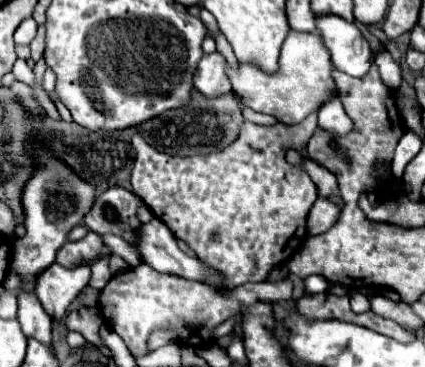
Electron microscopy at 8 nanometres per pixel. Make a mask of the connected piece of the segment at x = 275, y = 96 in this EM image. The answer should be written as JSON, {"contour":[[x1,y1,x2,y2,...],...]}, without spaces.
{"contour":[[291,31,289,37,285,39,285,45,281,47,279,73,267,75,267,73,261,73,257,67,251,67,245,63,241,63,237,71,231,67,227,69,233,91,241,97,241,101,249,109,257,113,273,115,285,125,301,123,307,115,319,111,325,101,339,95,335,79,331,77,331,71,333,71,331,53,321,41,319,33,299,33,299,31]]}

